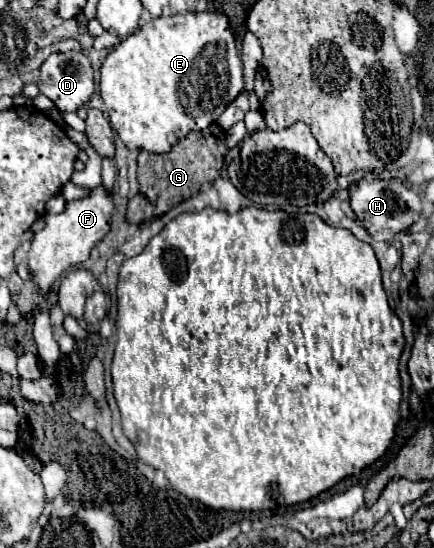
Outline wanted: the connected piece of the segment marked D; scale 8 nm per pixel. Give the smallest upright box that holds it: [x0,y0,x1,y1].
[38,51,94,111]

